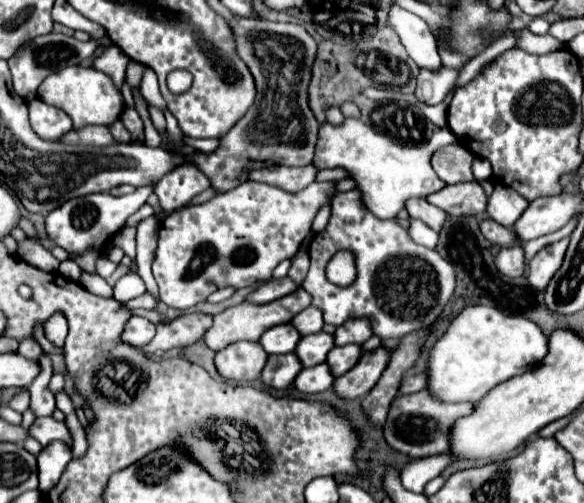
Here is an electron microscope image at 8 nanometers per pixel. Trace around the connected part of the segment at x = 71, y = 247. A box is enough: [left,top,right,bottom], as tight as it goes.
[46,187,154,253]

